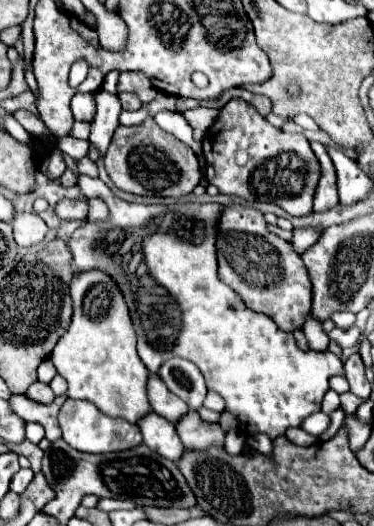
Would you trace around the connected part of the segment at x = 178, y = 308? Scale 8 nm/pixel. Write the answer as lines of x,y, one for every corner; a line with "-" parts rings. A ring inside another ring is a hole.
79,176
77,184
88,199
103,198
109,204
111,218
99,224
85,222
81,228
73,232
69,248
75,260
75,270
101,268
109,272
115,278
115,282
119,282
121,292
127,298
131,320
137,332
137,352
143,364
149,368
149,372
155,374
159,366
173,356
197,364
205,376
207,390
217,392
225,400
225,412
237,416
239,432
245,436
267,434
271,440
275,440
279,436
285,436
289,428
299,428
307,416
321,410
321,400
329,390
329,376
345,376
343,362
329,350
327,352
299,350
291,332
279,330
269,316
249,310
243,304
243,300
219,280
215,242
219,232
217,224
223,214
221,204
201,204
201,202
135,204
117,198
106,184
89,176
-
115,228
121,230
123,234
127,234
129,230
143,230
145,236
133,248
129,250
119,248
119,252
113,252
107,244
107,234

